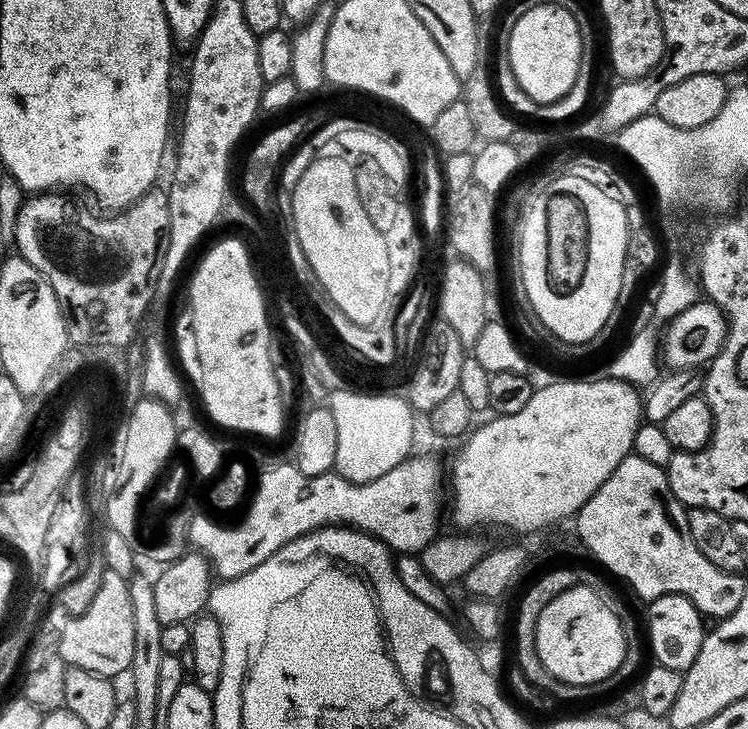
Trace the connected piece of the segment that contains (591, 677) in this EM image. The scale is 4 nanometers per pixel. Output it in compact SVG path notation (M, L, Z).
M587 586L571 588L558 594L558 598L554 598L538 618L538 658L542 658L542 666L546 666L551 676L567 684L600 684L610 679L624 664L624 655L628 652L624 628L615 610L600 594L597 589Z

